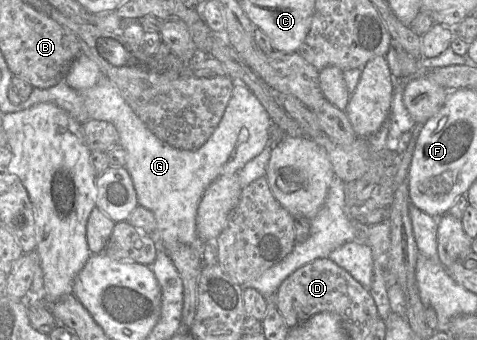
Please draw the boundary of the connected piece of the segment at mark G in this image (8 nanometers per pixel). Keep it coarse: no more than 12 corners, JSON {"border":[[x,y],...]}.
{"border":[[103,76],[88,119],[114,125],[138,205],[161,243],[203,255],[199,203],[269,141],[270,118],[236,84],[206,143],[158,139]]}

